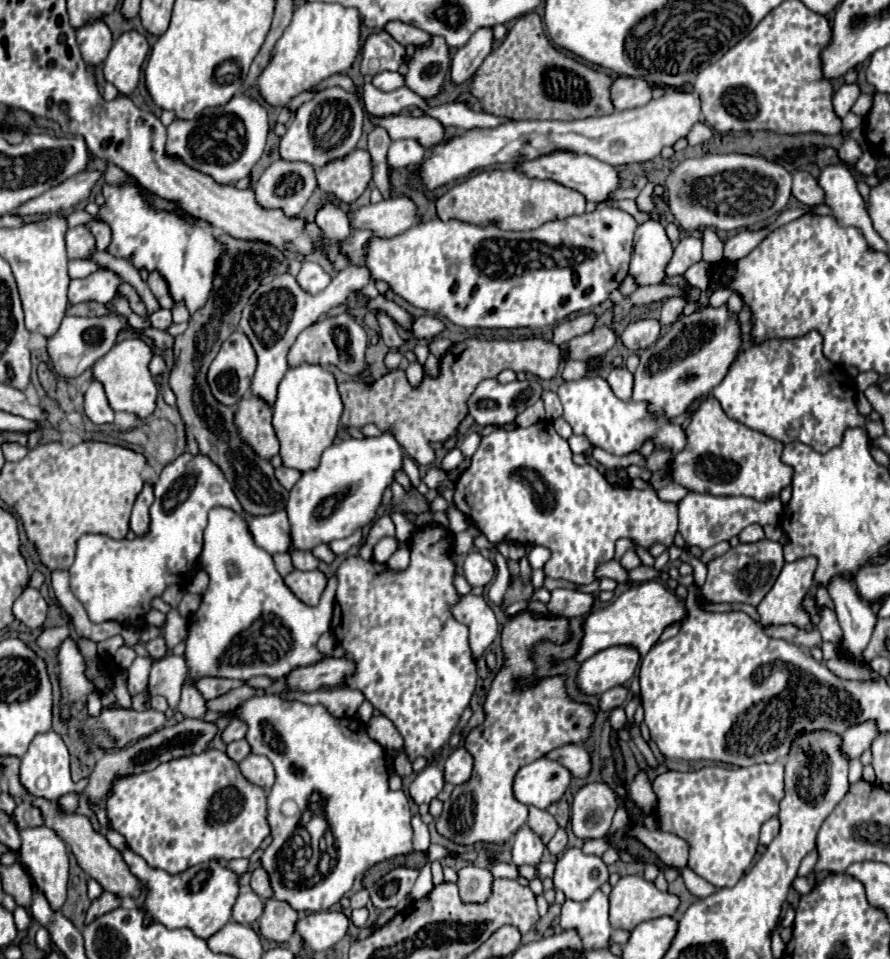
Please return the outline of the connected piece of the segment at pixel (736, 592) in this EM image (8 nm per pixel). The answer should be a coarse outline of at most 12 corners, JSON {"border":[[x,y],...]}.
{"border":[[780,542],[738,544],[708,564],[702,594],[756,606],[776,582]]}

